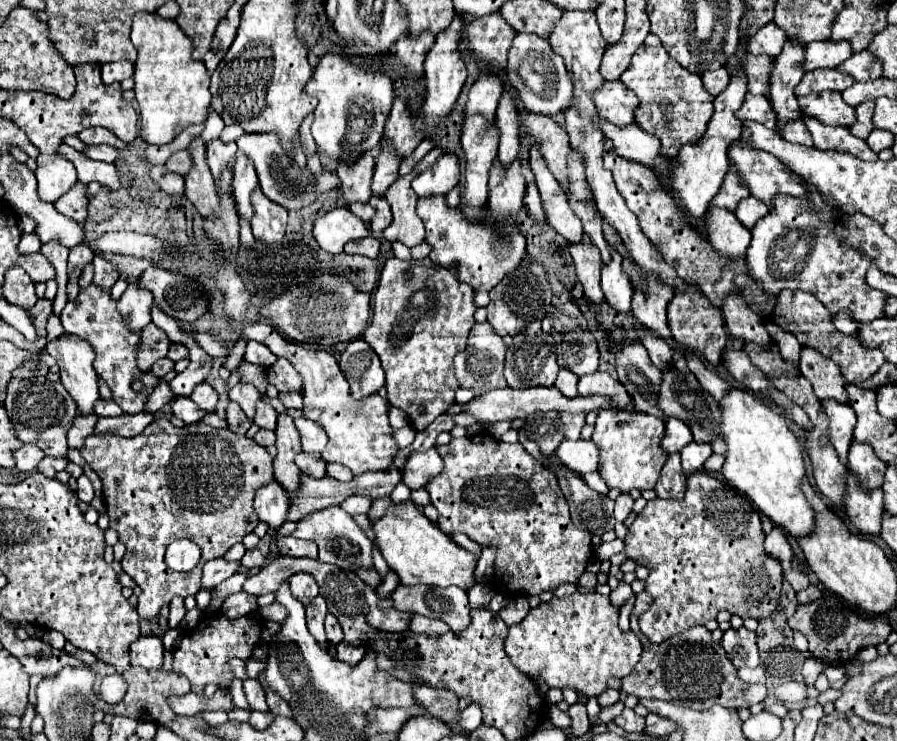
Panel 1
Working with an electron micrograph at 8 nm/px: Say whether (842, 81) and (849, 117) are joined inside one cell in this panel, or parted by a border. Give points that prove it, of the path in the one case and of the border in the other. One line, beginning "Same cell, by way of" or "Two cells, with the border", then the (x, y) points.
Two cells, with the border (797, 97), (825, 90), (842, 92)

